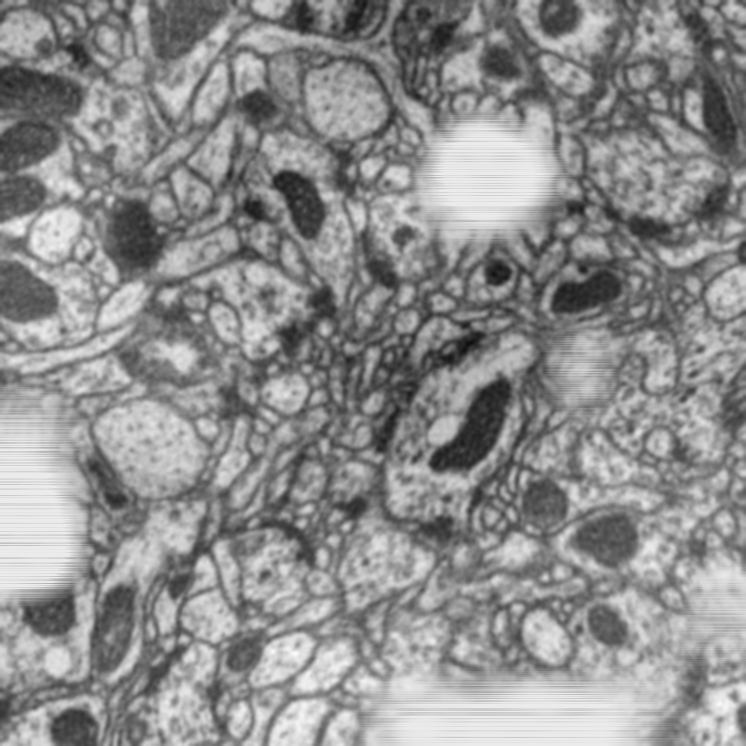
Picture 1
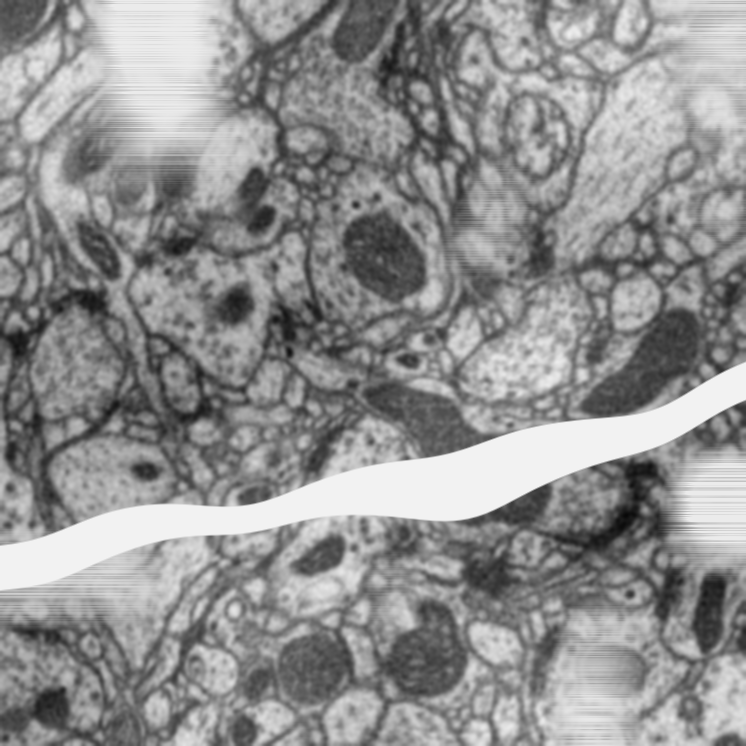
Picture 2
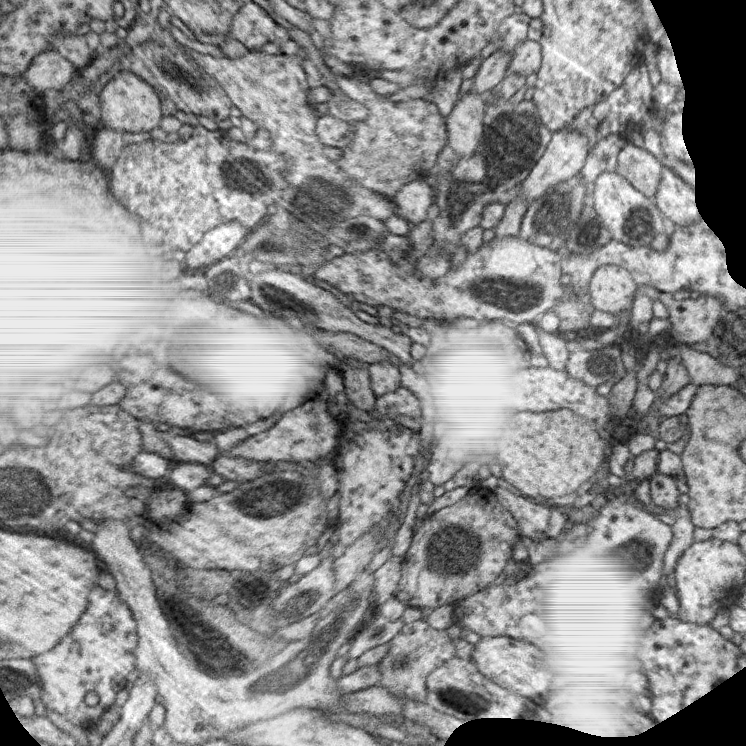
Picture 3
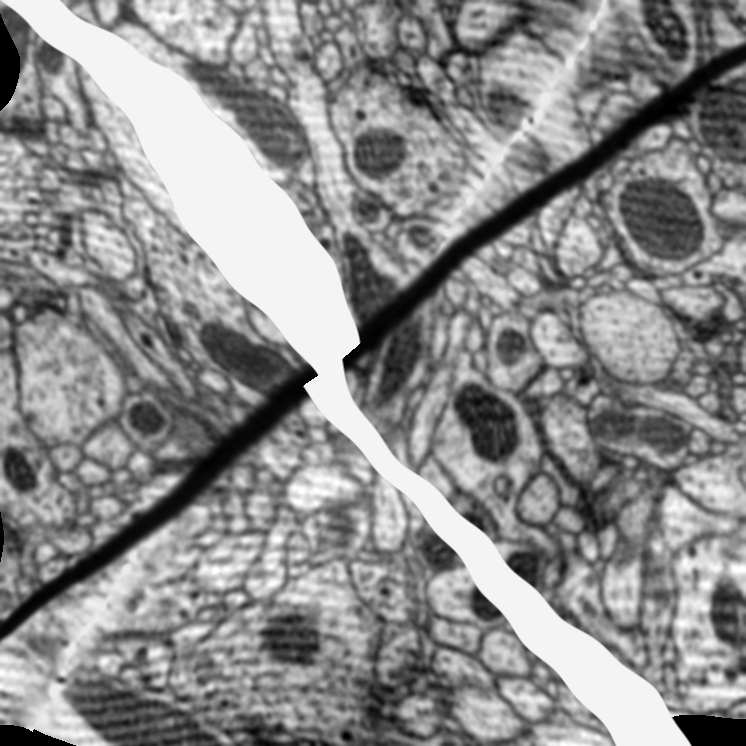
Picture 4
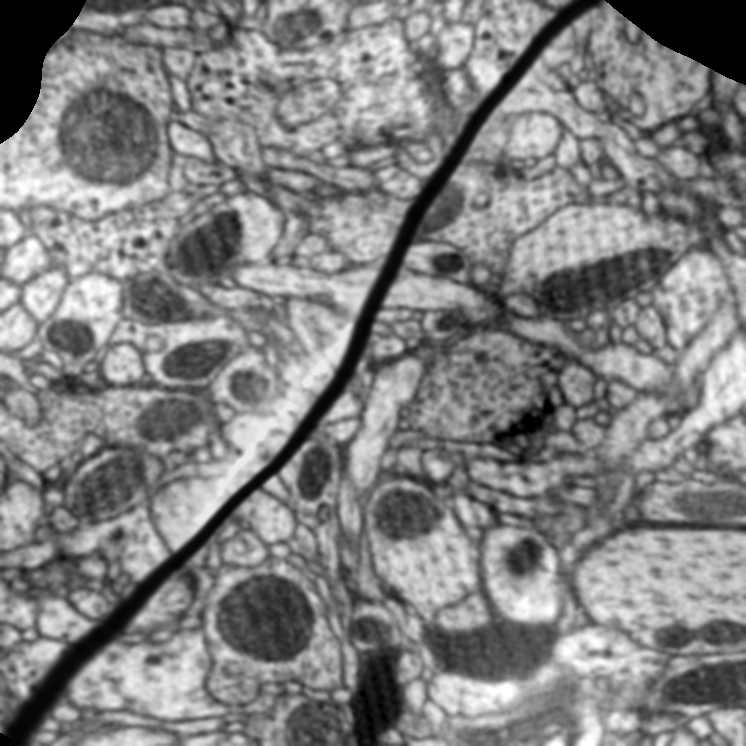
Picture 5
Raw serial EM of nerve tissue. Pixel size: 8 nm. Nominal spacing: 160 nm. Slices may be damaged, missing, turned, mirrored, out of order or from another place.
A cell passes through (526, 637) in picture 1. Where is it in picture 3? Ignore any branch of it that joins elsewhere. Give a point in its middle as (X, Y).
(465, 124)

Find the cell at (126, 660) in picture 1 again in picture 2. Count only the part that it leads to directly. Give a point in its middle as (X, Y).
(137, 612)

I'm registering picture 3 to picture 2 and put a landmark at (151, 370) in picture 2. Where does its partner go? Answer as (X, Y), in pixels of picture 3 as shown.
(441, 484)

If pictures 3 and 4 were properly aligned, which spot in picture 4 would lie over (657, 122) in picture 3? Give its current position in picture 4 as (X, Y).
(425, 671)

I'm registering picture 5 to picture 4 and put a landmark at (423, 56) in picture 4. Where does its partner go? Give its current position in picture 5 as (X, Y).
(524, 481)

